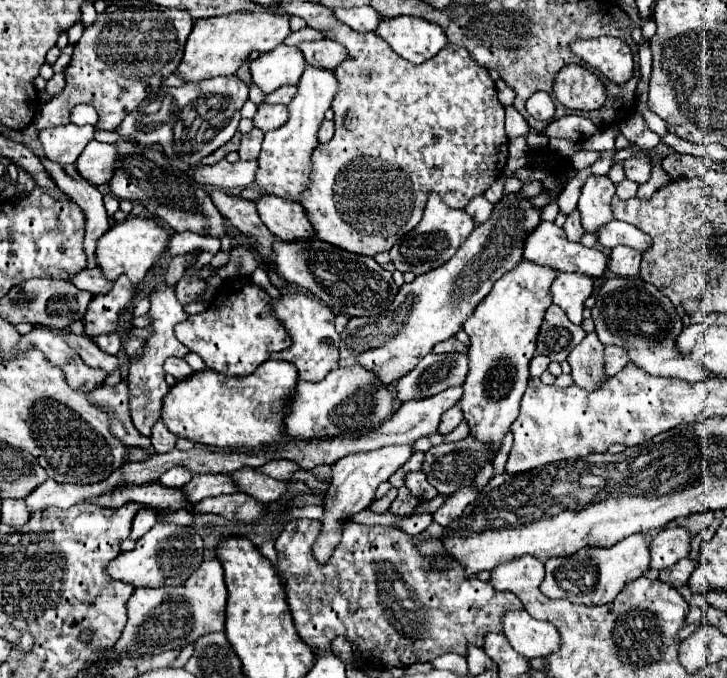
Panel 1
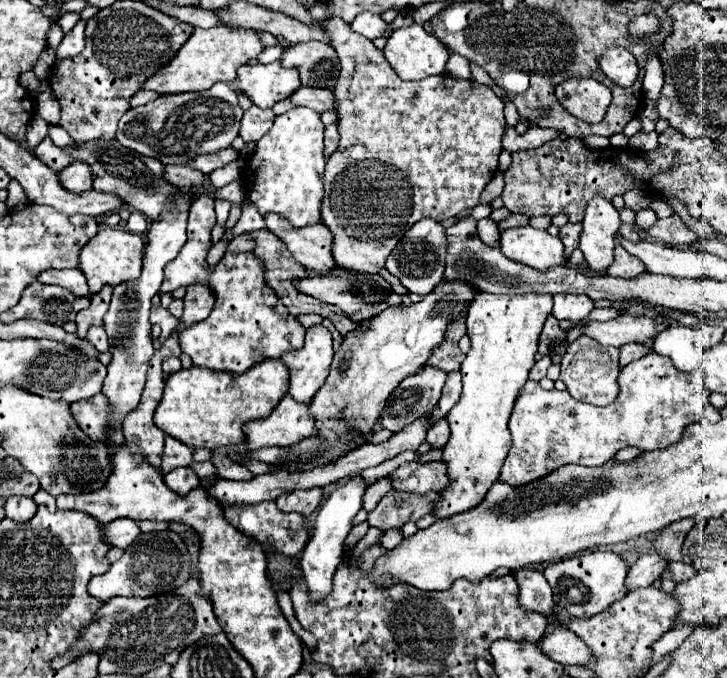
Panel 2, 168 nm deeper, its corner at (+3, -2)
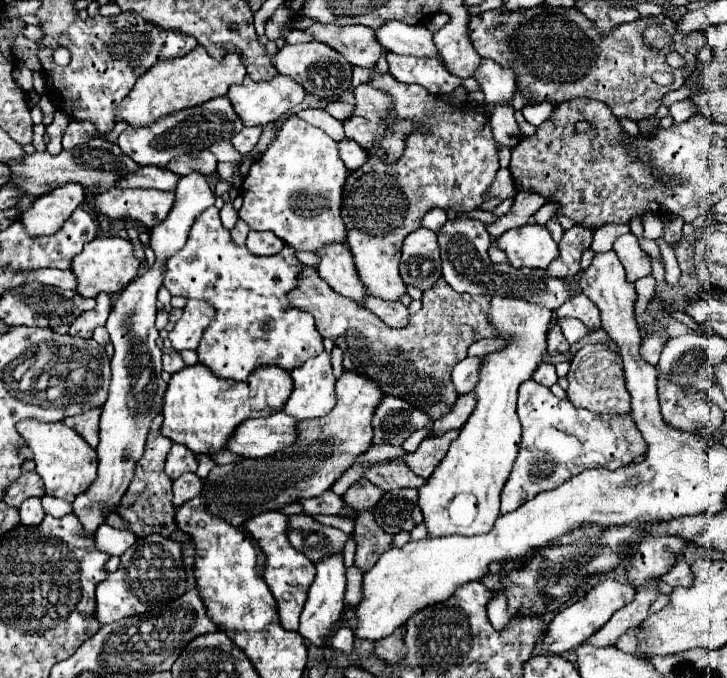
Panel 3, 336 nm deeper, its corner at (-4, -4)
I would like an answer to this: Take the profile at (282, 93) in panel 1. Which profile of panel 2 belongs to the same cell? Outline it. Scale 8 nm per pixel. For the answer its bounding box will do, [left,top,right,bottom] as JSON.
[291,86,337,112]

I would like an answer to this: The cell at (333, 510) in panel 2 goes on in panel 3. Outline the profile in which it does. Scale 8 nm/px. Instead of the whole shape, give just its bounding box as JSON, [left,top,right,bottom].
[298,552,346,646]

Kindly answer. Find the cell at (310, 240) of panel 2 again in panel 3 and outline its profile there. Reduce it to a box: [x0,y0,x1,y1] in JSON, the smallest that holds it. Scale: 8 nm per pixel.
[314,242,368,302]

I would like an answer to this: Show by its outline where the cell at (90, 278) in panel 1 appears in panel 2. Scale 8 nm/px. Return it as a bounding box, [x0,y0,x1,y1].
[37,268,91,296]

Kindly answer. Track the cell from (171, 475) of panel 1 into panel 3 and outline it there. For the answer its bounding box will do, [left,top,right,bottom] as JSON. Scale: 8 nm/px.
[174,472,202,506]

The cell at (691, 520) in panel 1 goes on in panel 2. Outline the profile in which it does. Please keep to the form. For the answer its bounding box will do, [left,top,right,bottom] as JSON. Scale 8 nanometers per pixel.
[653,518,695,560]

